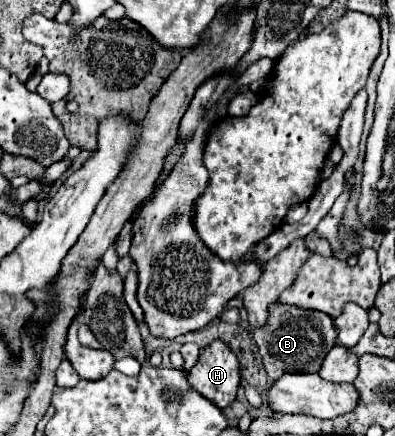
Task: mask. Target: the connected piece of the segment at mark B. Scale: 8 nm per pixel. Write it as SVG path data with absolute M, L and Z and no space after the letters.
M271 305L267 323L255 329L253 337L271 381L277 381L283 373L317 373L325 355L333 345L337 345L337 331L329 315L321 315L321 311L301 311L299 307L285 305Z

